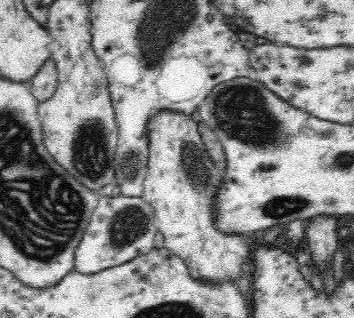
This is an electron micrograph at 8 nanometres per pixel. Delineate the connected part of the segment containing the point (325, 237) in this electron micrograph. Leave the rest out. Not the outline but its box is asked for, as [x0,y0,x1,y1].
[301,216,338,275]

